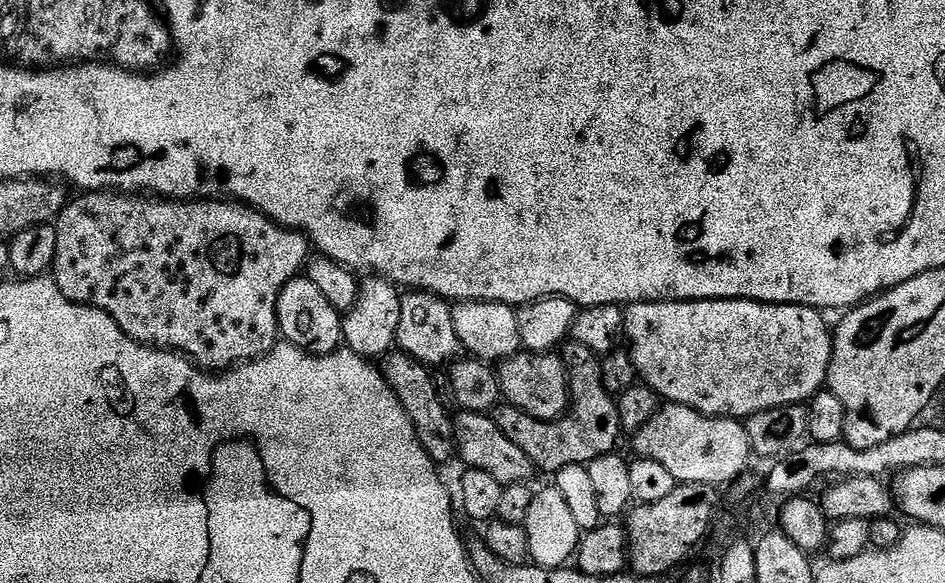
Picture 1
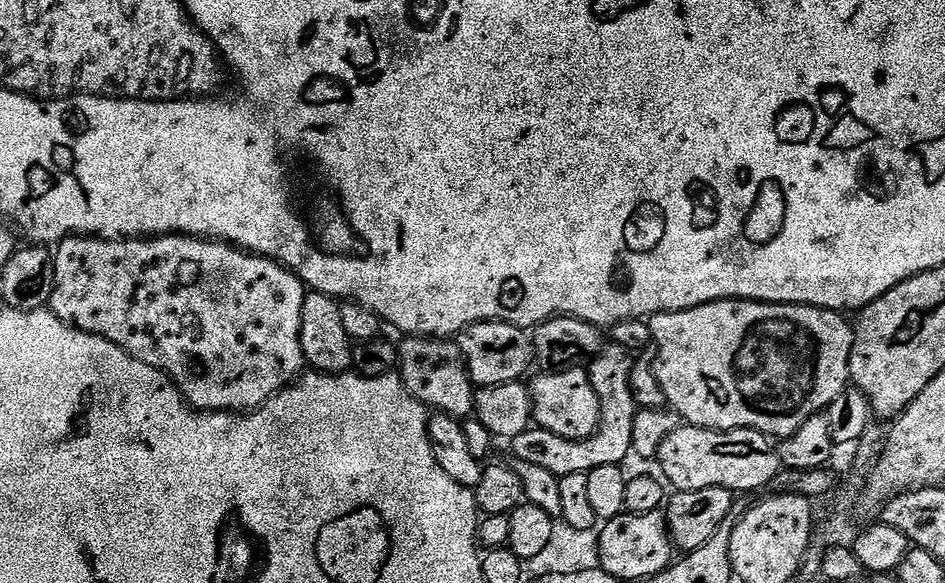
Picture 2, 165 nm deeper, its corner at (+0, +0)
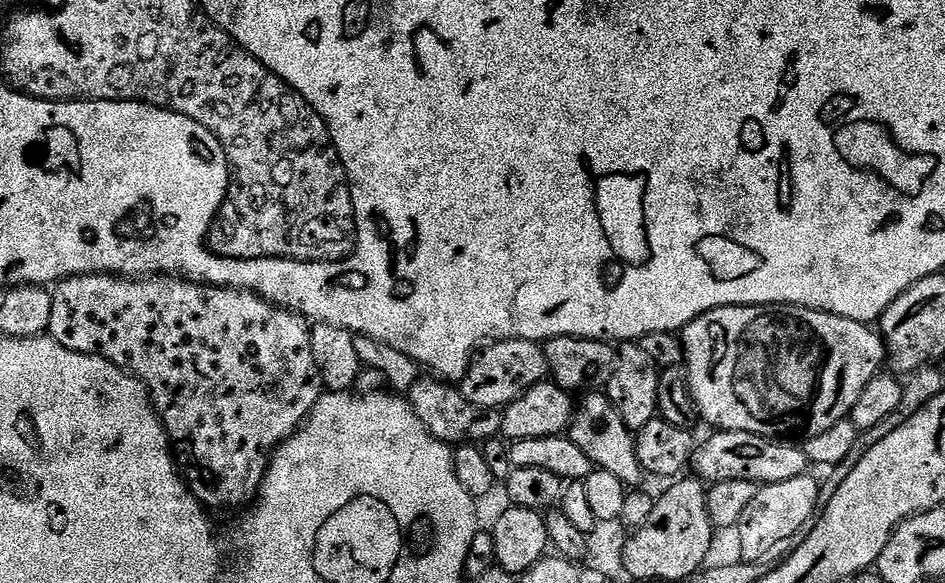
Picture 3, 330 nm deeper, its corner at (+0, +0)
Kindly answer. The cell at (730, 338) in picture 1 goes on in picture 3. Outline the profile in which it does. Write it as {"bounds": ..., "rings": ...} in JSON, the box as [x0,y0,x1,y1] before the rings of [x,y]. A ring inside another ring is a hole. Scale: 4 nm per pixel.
{"bounds":[682,304,886,442],"rings":[[[745,304],[703,312],[682,330],[682,349],[682,368],[688,371],[688,376],[686,375],[688,393],[692,395],[692,402],[696,405],[701,421],[704,419],[706,423],[713,424],[711,426],[713,429],[721,432],[749,432],[777,442],[803,442],[814,438],[817,434],[823,434],[825,430],[830,430],[830,426],[834,426],[839,420],[849,419],[854,402],[858,402],[858,394],[862,394],[866,382],[877,376],[881,371],[880,363],[883,365],[886,360],[886,349],[879,331],[857,320],[842,318],[829,312],[819,312],[813,308],[800,308],[797,304],[783,306]]]}

